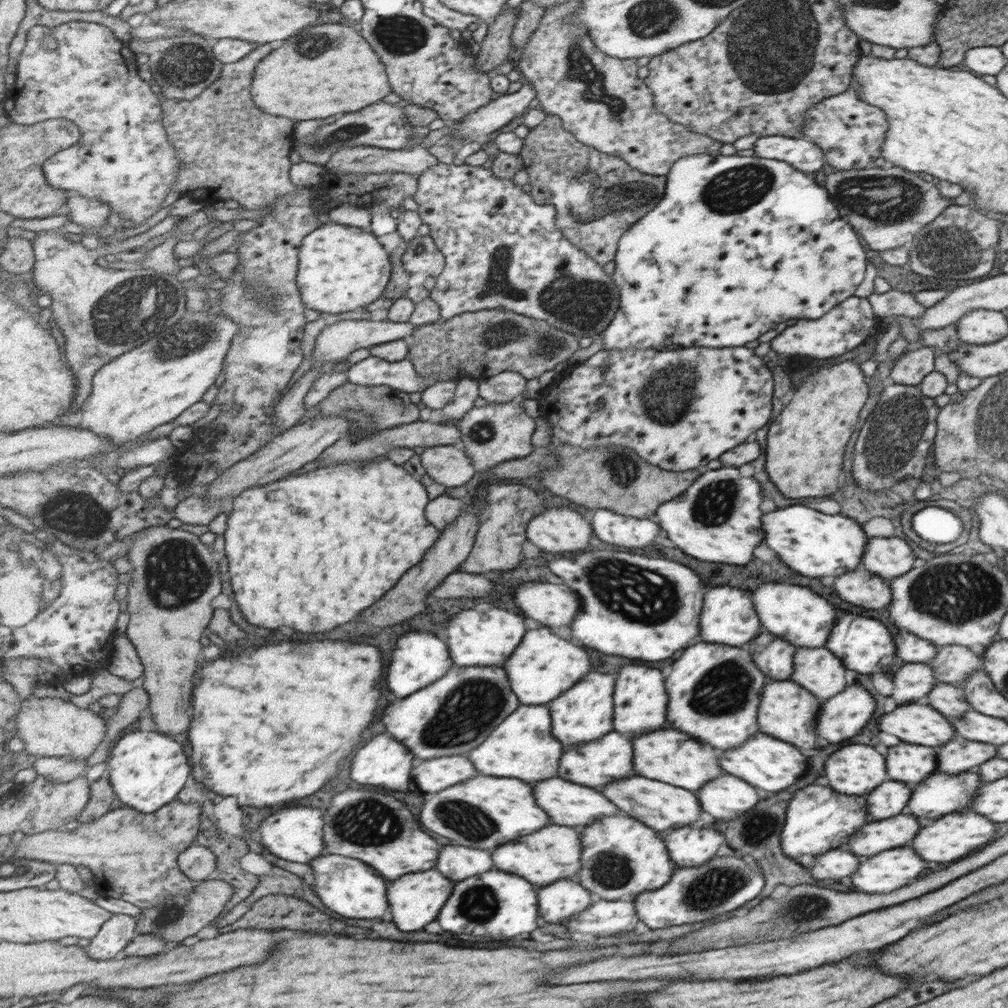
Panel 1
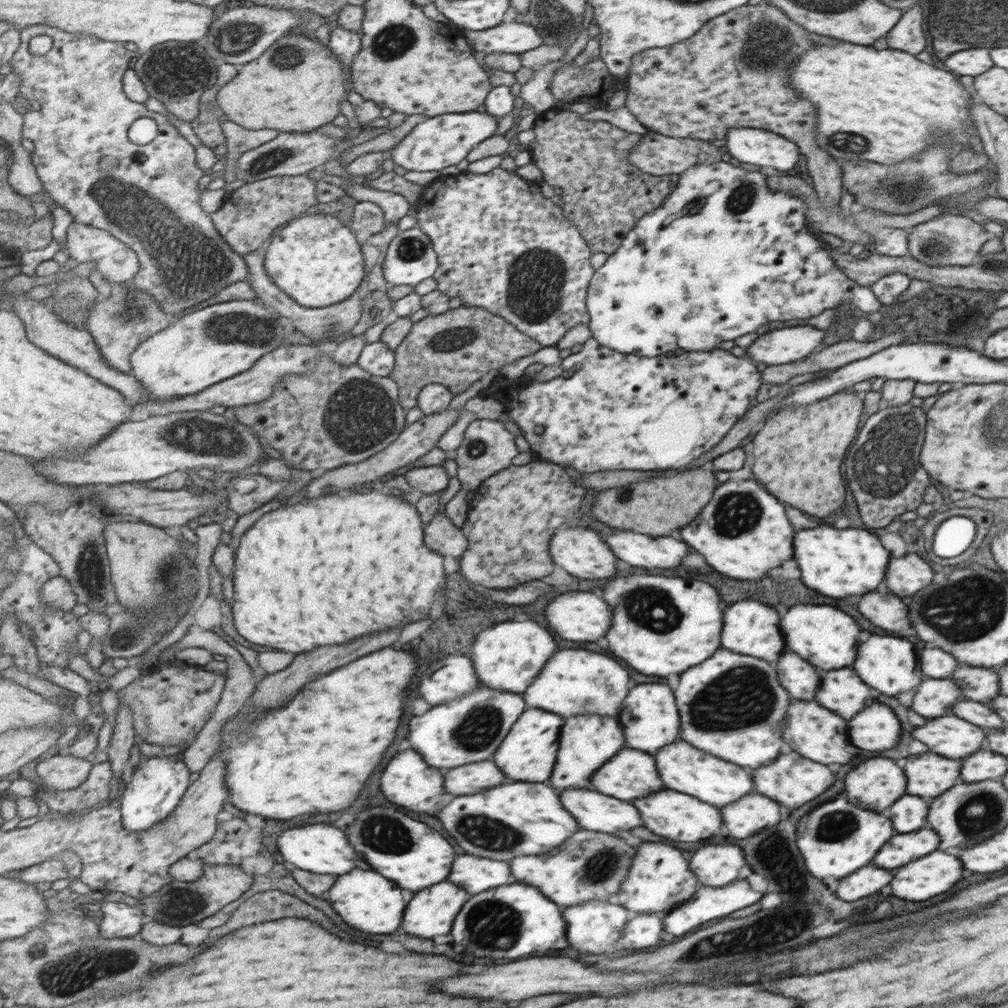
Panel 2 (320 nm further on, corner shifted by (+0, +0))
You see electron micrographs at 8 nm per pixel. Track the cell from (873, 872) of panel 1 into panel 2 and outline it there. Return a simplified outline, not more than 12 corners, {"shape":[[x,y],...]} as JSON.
{"shape":[[935,850],[901,866],[893,896],[919,902],[961,880],[961,862]]}

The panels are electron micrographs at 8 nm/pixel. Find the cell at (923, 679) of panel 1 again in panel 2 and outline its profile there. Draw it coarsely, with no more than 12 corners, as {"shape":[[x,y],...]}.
{"shape":[[923,680],[911,710],[923,718],[949,716],[962,698],[953,680]]}

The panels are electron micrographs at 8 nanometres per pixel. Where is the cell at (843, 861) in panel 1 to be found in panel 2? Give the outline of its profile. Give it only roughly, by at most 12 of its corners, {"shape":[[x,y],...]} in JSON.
{"shape":[[859,868],[838,880],[835,894],[857,900],[879,892],[891,880],[883,868]]}

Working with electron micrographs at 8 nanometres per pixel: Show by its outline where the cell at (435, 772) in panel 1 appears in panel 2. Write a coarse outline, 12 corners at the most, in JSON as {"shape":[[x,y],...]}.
{"shape":[[491,760],[453,768],[446,792],[465,796],[505,784]]}

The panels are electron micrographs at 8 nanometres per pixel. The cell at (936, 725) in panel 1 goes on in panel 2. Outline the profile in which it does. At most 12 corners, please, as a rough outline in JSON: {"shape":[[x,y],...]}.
{"shape":[[951,714],[911,736],[939,756],[965,758],[986,729]]}

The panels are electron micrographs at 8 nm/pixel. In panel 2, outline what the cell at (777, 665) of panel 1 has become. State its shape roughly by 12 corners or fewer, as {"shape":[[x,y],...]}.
{"shape":[[783,653],[773,665],[797,700],[813,698],[821,678],[809,661]]}

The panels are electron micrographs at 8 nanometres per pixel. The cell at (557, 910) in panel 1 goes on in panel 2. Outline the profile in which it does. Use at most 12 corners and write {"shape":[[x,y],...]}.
{"shape":[[608,900],[564,908],[583,954],[611,948],[633,913]]}

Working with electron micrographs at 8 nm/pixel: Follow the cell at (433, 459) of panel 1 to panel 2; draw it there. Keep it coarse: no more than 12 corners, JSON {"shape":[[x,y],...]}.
{"shape":[[443,465],[411,469],[405,478],[415,497],[442,492],[451,482]]}

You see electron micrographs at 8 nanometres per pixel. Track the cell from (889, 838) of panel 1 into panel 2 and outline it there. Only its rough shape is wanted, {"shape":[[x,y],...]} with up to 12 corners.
{"shape":[[926,826],[895,834],[875,856],[875,868],[899,868],[937,848]]}

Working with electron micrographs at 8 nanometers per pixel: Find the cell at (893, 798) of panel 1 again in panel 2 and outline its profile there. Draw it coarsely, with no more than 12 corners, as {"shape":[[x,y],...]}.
{"shape":[[903,796],[881,813],[897,832],[927,826],[929,804],[919,796]]}

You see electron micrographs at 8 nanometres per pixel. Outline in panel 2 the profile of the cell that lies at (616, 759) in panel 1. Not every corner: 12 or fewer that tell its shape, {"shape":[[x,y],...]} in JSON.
{"shape":[[631,748],[599,768],[593,790],[627,802],[663,788]]}

